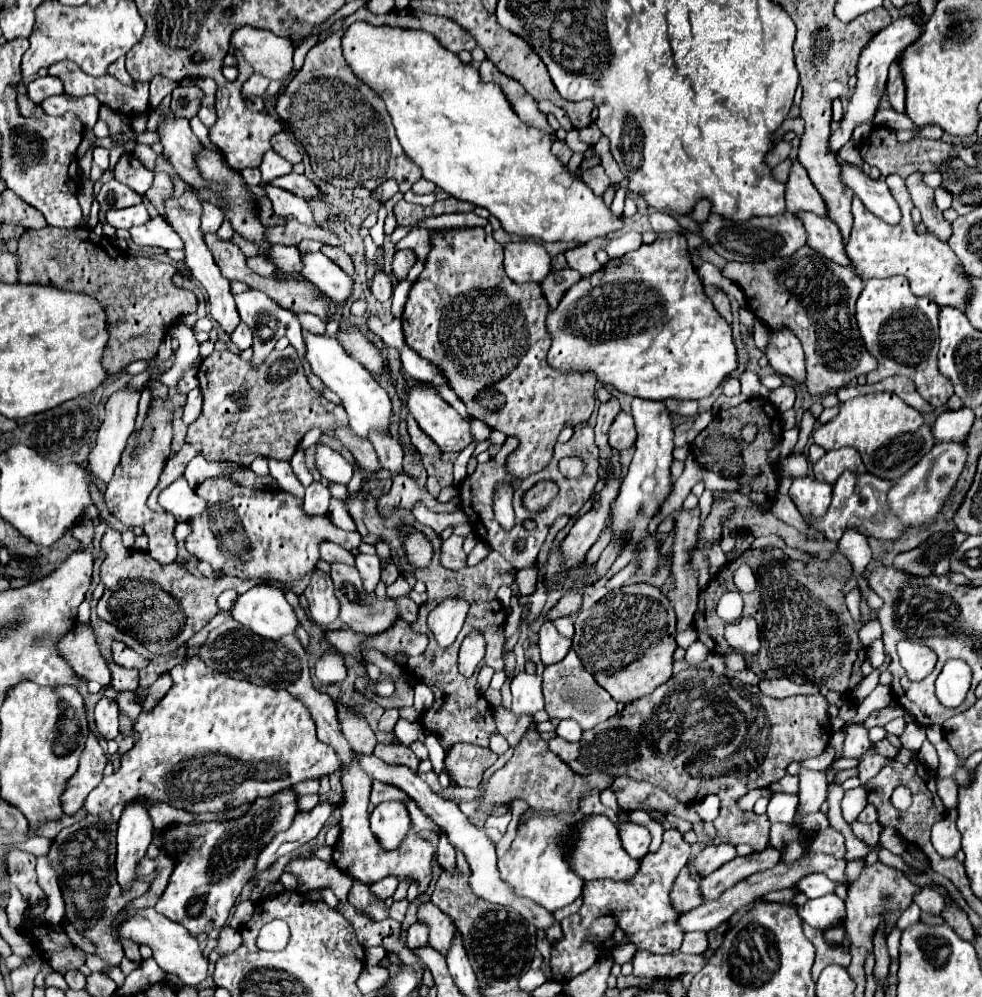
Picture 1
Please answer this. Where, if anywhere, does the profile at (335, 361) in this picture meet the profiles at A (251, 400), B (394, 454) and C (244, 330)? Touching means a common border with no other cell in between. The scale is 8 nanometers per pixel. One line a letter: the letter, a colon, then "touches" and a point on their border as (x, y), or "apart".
A: touches (349, 424)
B: touches (377, 432)
C: apart

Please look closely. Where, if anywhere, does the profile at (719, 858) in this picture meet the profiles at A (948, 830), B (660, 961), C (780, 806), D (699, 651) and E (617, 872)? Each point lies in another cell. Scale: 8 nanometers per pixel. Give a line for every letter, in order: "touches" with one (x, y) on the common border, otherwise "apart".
A: apart
B: apart
C: apart
D: apart
E: apart

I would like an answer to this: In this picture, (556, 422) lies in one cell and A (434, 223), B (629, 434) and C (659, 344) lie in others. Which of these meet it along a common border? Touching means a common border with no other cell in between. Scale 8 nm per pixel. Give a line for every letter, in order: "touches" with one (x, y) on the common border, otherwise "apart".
A: touches (458, 227)
B: apart
C: touches (555, 367)

